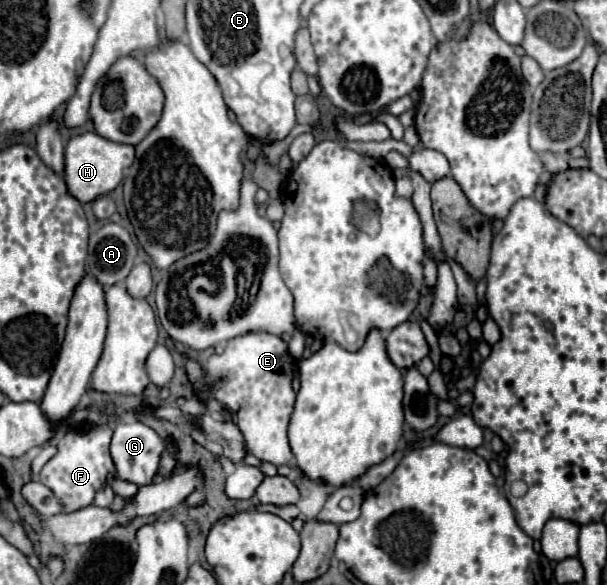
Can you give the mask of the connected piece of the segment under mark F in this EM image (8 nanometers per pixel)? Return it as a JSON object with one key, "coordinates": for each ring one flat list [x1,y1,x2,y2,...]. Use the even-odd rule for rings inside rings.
{"coordinates":[[102,423,102,427,94,427,94,431,86,431,86,435,78,435,78,431,66,431,56,439,56,455,42,467,40,481,52,489,56,499,62,503,64,511,78,511,82,507,92,505,98,489,106,487,116,477,116,467,110,455,110,439,114,435,112,425]]}

